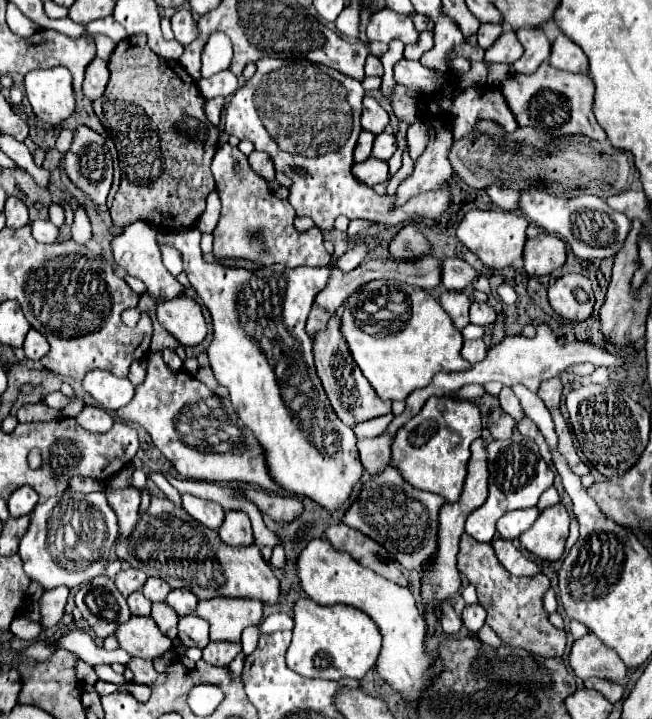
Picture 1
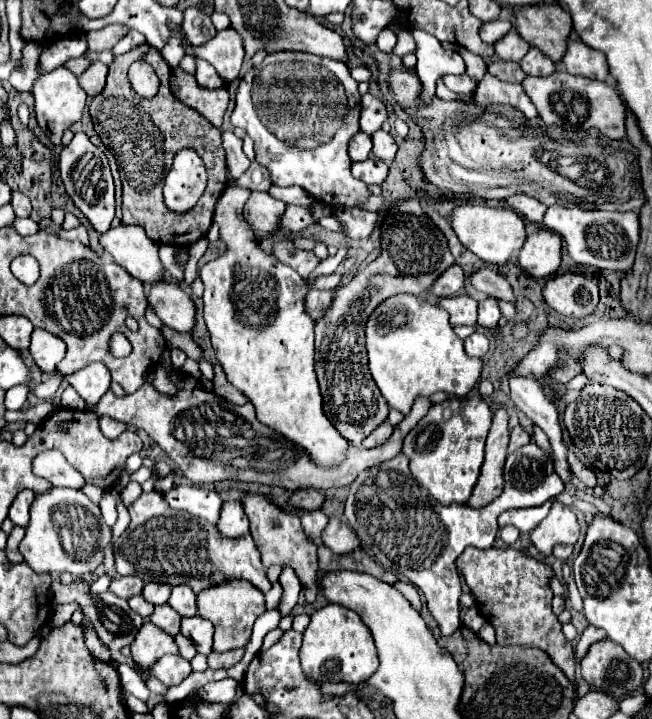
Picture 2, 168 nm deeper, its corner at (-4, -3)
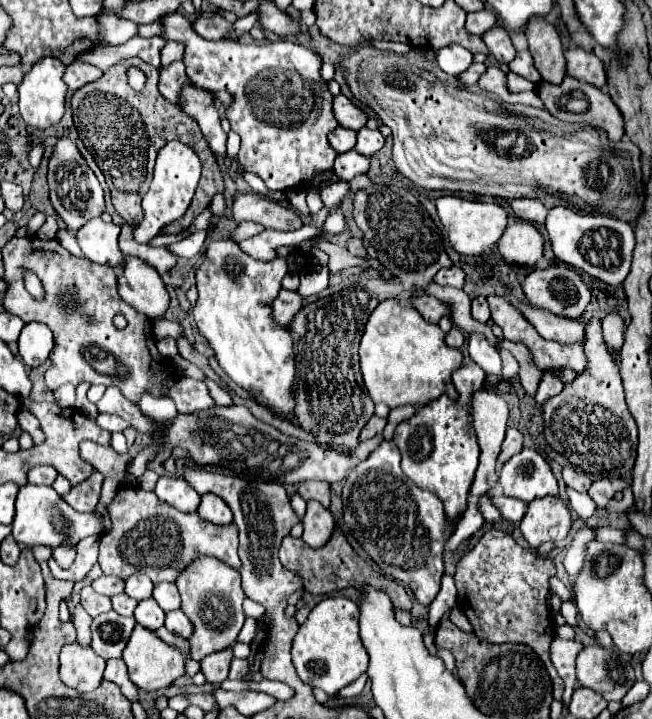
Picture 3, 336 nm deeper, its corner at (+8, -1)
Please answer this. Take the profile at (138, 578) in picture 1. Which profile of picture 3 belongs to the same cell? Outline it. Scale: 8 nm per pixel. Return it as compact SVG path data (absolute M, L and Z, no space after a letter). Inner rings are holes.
M100 576L98 580L92 582L92 588L98 594L104 594L104 596L110 596L112 598L112 596L124 592L124 580L122 578L116 578L116 576Z

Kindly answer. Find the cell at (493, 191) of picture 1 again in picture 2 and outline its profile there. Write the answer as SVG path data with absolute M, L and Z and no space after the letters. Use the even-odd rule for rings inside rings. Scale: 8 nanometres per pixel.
M524 194L510 196L506 202L508 202L508 206L510 206L512 210L516 210L520 216L524 216L528 222L534 222L534 224L542 224L544 212L548 210L548 206L544 206L544 204L538 202L536 198L524 196Z

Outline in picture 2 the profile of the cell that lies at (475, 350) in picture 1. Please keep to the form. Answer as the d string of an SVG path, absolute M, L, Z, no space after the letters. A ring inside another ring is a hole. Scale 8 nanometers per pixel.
M476 330L472 336L468 336L468 338L464 340L464 348L466 348L466 354L468 354L468 356L484 358L484 356L488 354L490 340L488 340L488 336L486 336L482 330Z

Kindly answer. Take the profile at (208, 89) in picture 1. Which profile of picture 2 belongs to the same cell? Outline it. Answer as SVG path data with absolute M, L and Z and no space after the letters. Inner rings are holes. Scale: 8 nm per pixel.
M234 28L220 30L208 44L198 46L196 54L208 62L220 72L226 80L236 80L242 68L244 60L244 42L240 40L240 34L236 34Z

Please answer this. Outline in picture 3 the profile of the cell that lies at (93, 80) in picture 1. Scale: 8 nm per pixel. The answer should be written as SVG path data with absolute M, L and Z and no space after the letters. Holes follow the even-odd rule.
M72 62L72 64L68 64L68 68L66 68L66 72L64 72L64 82L66 82L66 86L68 86L72 92L76 92L76 90L80 90L80 88L86 86L86 84L96 82L96 80L100 78L100 74L102 74L102 72L100 72L96 66L92 66L92 64Z

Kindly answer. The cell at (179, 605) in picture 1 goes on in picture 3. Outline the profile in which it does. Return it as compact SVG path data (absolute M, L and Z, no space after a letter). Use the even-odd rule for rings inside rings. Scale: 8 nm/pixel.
M162 582L162 584L154 586L154 600L158 602L158 606L164 612L180 608L180 592L174 584L168 584L168 582Z

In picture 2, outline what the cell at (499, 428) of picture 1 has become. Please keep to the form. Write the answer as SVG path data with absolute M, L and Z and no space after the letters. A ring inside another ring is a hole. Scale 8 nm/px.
M516 426L514 430L512 430L512 434L510 434L510 446L508 446L508 450L510 452L516 452L518 448L522 448L524 444L528 444L532 438L530 438L530 434L522 428L522 426Z

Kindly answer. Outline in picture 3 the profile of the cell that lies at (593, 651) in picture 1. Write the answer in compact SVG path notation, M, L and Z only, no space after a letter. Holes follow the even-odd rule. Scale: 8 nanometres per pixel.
M586 646L576 660L576 678L582 686L600 694L606 702L622 700L636 676L624 658L602 646ZM620 662L620 664L618 664Z

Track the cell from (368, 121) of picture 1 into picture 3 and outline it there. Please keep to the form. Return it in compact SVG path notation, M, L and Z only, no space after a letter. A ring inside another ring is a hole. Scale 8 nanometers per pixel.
M338 94L334 98L334 114L336 114L336 120L340 126L344 128L350 128L350 130L360 130L366 126L366 120L368 120L368 114L358 108L352 100L348 100L344 94Z

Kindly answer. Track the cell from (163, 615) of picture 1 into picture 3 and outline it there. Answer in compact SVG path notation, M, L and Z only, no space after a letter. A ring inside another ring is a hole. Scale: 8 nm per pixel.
M148 598L148 600L142 600L138 602L136 610L134 610L134 618L138 620L138 624L142 624L144 628L148 630L158 630L164 626L164 610L156 604L154 598Z

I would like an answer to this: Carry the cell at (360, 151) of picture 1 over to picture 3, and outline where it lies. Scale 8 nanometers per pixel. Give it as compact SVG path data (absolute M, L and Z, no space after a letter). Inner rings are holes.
M338 126L338 128L328 136L328 140L330 140L330 144L334 146L334 150L336 150L338 154L342 154L342 152L348 152L348 150L352 150L352 148L356 146L356 132Z

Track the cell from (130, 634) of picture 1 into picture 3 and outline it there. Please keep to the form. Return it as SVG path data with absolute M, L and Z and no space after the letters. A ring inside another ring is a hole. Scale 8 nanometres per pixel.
M140 624L134 628L134 632L132 632L132 636L130 636L130 640L128 640L126 648L124 648L122 658L124 658L126 666L128 666L130 680L138 688L142 688L146 692L166 688L168 684L172 684L176 678L180 678L184 674L184 658L182 658L182 654L176 648L164 644L152 630L148 630L148 628L140 626Z

